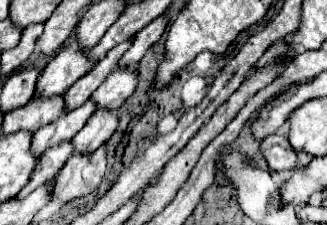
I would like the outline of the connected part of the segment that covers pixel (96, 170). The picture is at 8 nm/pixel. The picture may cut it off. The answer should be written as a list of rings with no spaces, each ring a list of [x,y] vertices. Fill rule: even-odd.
[[[100,146],[92,154],[76,156],[72,154],[64,168],[54,178],[54,186],[50,192],[52,200],[60,200],[68,204],[78,196],[88,196],[96,190],[106,172],[106,148]]]

